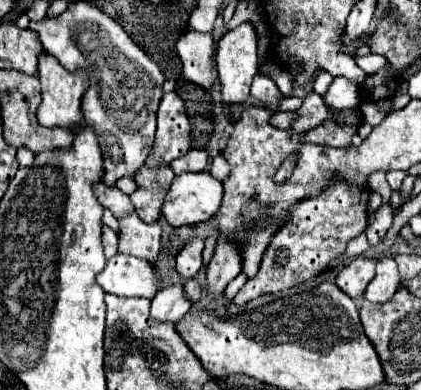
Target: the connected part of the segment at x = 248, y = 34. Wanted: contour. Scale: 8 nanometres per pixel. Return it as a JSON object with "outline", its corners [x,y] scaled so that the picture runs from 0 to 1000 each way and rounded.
{"outline":[[[594,56],[570,62],[561,77],[532,87],[518,103],[518,113],[513,113],[513,174],[518,174],[523,221],[527,221],[527,251],[537,256],[537,267],[580,262],[589,251],[599,200],[613,185],[613,87]]]}

